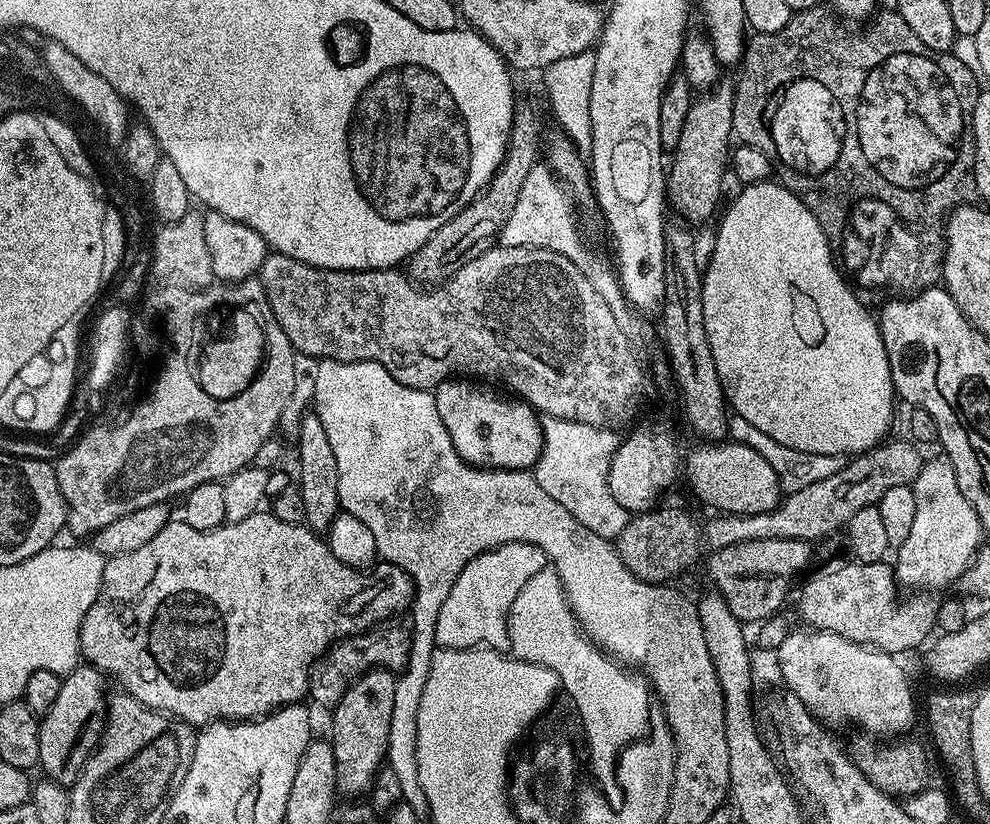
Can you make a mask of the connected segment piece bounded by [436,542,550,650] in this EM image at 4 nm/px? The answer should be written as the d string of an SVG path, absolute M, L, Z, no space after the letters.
M510 542L478 554L458 574L446 602L438 614L436 642L442 648L508 648L508 611L518 598L518 590L538 570L549 567L548 555L538 546Z

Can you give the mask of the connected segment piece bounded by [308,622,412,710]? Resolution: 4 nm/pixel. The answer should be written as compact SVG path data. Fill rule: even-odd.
M384 622L375 628L367 628L365 632L359 632L353 636L345 636L337 640L315 664L308 673L308 696L316 704L321 704L325 710L335 708L336 703L342 698L342 694L364 672L370 672L373 668L385 668L393 674L399 674L406 666L410 658L410 646L412 634L407 627L400 622Z

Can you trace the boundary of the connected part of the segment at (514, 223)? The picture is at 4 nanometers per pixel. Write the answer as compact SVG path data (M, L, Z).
M537 162L530 170L530 174L526 178L526 182L522 182L522 190L518 190L518 202L514 205L514 214L510 214L510 218L506 222L506 226L501 230L498 237L499 243L506 248L541 248L542 250L554 250L558 254L562 254L566 258L570 258L570 262L574 262L574 266L578 266L578 270L582 274L586 274L586 278L594 284L594 288L609 303L610 308L614 312L616 319L623 321L625 319L624 308L626 309L626 301L624 292L620 289L620 281L616 278L616 273L604 260L599 260L590 249L584 245L584 240L580 237L580 228L576 225L576 212L572 209L574 205L573 197L567 188L556 179L551 168L547 163Z

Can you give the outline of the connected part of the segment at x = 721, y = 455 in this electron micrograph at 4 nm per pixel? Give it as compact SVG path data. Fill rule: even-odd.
M704 442L688 456L688 480L696 491L700 500L705 500L710 507L720 507L719 511L724 514L749 516L750 514L762 514L774 510L782 503L782 489L774 470L770 470L770 462L762 458L756 450L750 450L750 446L735 442Z

